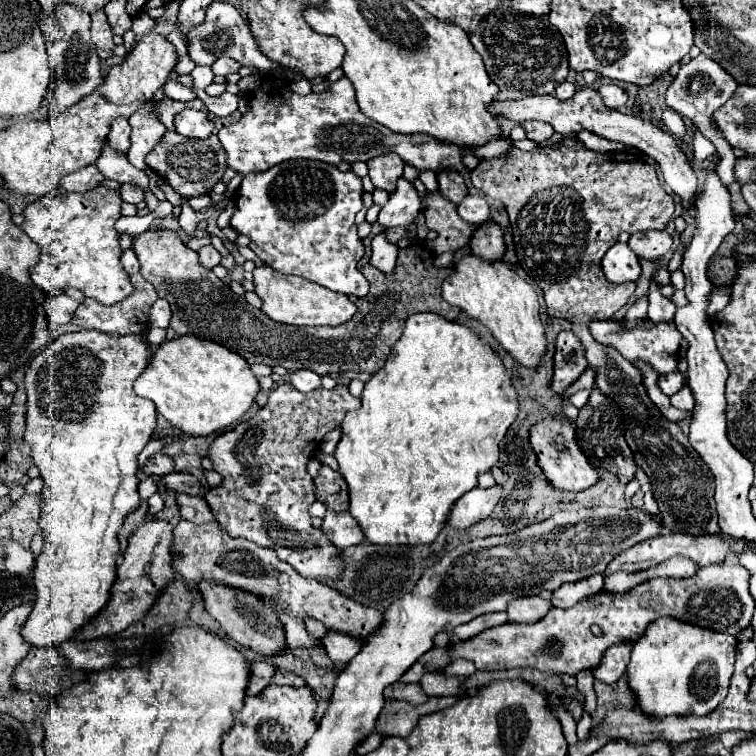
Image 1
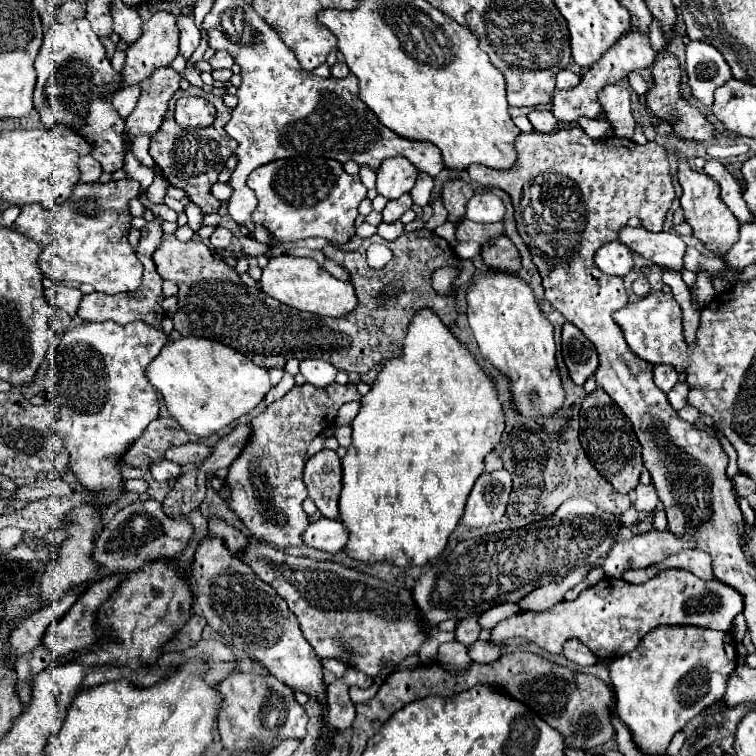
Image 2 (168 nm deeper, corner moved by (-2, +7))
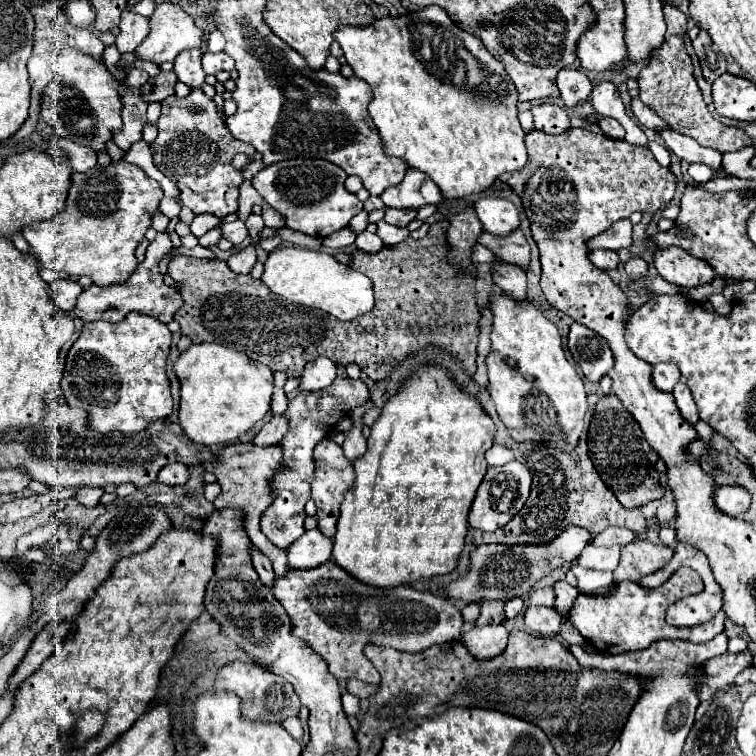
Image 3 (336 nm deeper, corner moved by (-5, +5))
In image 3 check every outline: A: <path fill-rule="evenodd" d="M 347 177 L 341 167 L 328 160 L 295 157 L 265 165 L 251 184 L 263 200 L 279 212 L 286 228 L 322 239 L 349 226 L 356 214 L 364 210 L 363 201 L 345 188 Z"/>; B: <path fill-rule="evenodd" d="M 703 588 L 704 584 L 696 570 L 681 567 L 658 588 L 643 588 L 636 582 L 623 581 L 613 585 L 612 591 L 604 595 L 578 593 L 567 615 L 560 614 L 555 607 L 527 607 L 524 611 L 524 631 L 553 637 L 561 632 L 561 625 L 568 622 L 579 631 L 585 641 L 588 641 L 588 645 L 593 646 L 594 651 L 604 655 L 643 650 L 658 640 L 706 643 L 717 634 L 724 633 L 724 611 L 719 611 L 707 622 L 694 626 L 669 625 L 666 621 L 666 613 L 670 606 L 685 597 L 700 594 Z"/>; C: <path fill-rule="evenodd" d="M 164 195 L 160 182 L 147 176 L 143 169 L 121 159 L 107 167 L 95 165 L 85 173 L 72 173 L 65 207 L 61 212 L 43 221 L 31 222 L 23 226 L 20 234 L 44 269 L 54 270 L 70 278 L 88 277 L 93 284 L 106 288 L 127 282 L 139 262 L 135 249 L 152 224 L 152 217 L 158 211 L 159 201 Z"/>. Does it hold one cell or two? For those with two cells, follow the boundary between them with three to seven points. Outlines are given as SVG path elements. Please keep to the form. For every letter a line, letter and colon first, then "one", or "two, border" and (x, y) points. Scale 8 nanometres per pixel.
A: one
B: one
C: one

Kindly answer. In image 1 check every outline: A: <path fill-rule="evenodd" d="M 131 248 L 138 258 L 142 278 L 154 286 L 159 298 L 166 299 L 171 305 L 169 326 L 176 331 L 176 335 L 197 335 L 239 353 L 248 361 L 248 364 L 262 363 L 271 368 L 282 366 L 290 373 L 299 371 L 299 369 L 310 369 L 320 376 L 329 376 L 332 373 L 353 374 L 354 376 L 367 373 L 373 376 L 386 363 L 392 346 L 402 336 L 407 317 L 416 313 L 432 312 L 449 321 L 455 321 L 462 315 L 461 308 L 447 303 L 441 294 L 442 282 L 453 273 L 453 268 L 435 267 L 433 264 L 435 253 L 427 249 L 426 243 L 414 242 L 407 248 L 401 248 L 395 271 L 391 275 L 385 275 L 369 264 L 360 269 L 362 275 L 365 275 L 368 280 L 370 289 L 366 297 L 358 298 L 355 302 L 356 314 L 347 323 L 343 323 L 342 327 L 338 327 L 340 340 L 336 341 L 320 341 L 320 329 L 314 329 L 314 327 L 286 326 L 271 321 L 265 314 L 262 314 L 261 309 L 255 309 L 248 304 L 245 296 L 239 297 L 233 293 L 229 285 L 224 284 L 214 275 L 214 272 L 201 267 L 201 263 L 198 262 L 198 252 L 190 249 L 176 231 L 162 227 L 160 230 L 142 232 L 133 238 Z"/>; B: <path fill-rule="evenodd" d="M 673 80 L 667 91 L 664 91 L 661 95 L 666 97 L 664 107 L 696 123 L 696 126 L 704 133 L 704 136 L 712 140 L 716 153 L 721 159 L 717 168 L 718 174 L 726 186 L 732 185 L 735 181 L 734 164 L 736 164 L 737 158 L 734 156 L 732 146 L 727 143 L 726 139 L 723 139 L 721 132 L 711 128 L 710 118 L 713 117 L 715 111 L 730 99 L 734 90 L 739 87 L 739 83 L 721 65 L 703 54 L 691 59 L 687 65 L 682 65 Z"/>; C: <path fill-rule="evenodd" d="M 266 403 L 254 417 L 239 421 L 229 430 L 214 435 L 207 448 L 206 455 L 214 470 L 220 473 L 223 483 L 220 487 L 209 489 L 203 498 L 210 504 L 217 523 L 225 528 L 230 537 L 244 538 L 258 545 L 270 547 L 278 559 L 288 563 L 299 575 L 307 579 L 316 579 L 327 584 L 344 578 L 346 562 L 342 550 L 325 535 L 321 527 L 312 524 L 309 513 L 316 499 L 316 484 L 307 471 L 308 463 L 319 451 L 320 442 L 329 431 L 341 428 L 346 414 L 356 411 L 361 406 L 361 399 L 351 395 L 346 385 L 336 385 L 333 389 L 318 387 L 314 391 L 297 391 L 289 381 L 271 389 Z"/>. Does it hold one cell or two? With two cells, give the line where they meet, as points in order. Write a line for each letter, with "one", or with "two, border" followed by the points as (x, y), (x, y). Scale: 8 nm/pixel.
A: one
B: one
C: one

